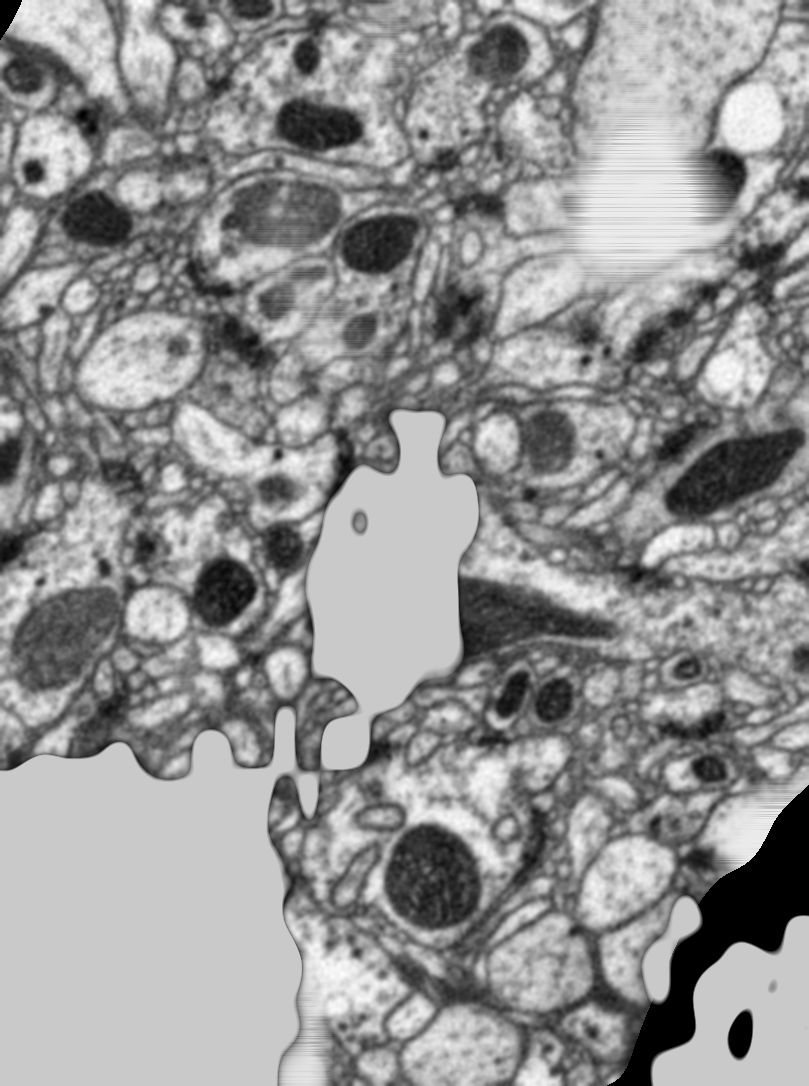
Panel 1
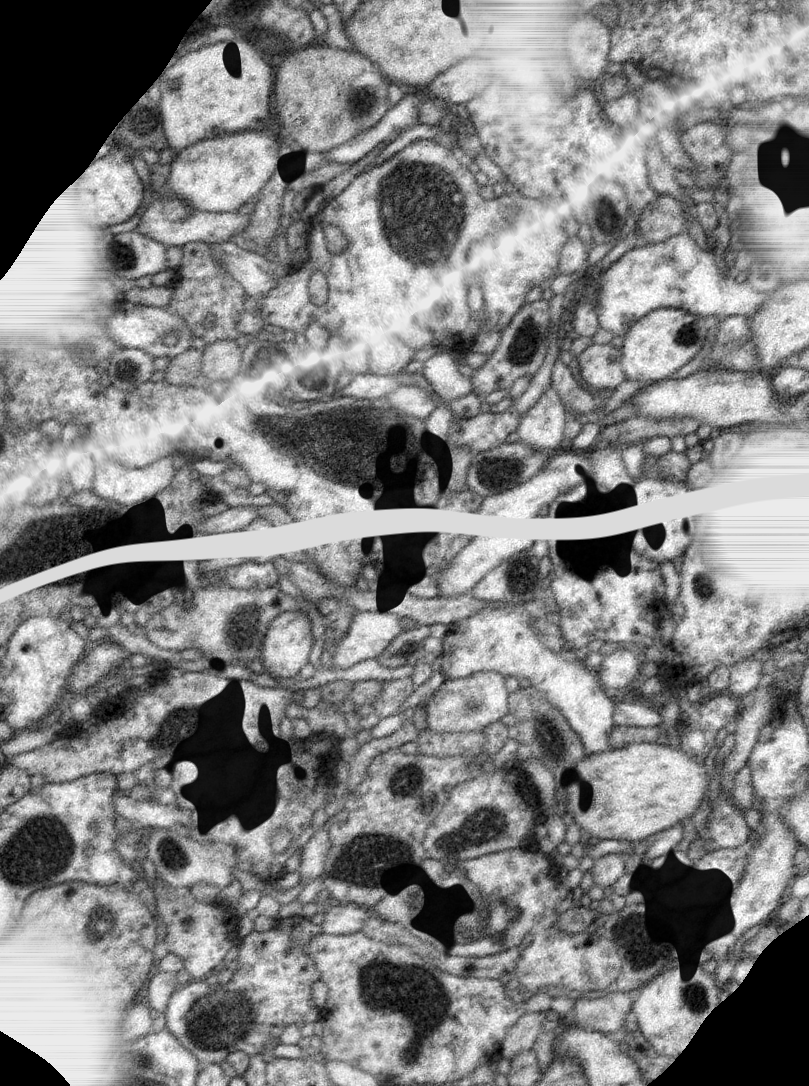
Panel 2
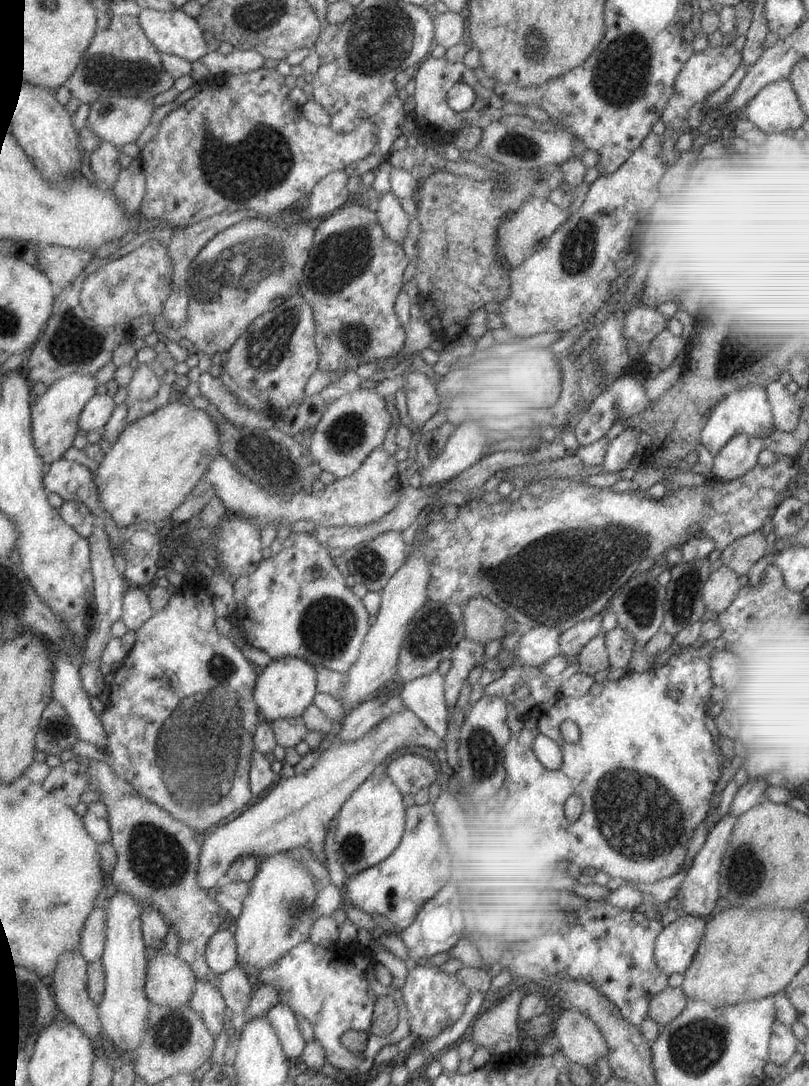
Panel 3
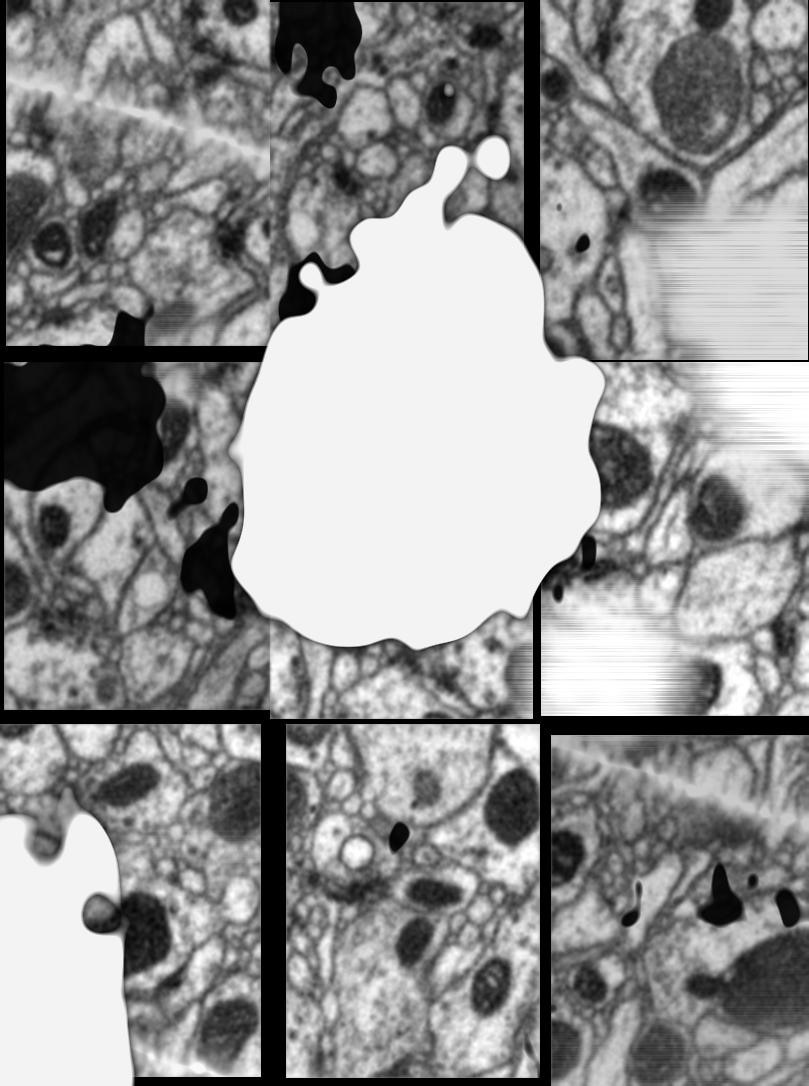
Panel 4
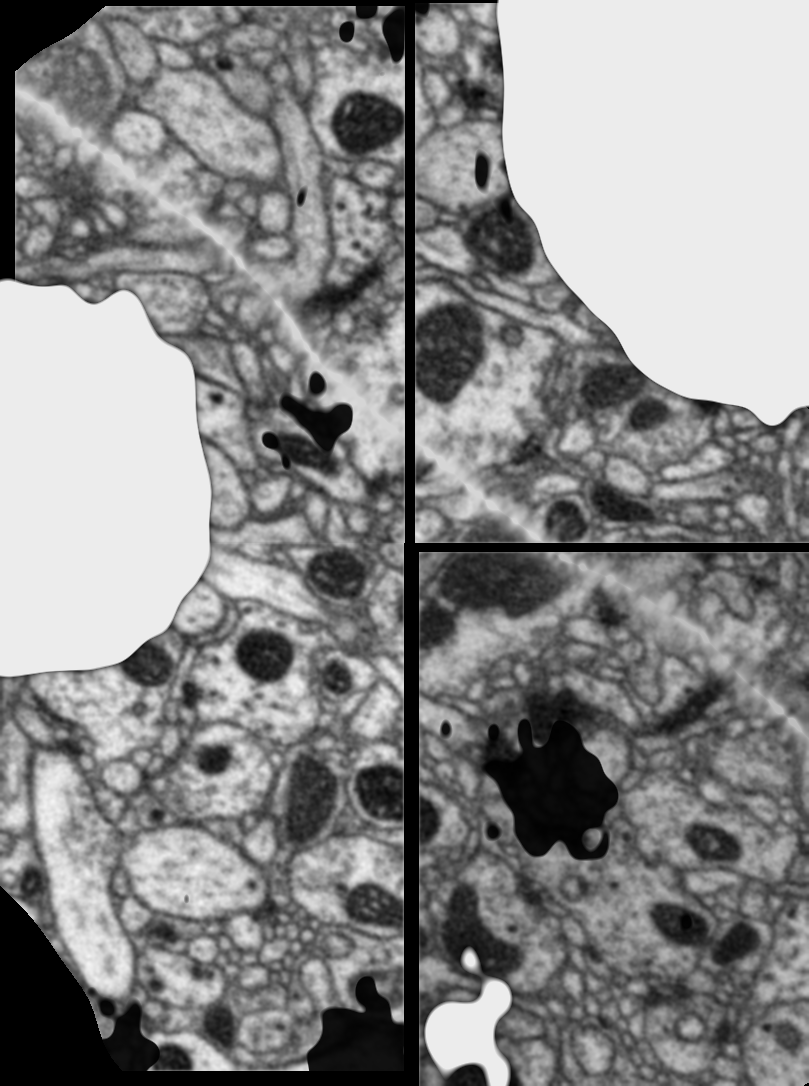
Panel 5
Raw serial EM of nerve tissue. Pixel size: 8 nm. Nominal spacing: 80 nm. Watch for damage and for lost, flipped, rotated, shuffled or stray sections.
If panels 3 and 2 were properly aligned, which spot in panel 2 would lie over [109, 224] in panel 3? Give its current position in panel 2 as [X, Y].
[553, 1023]

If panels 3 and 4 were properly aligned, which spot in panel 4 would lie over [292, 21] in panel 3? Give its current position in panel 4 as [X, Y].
[158, 790]

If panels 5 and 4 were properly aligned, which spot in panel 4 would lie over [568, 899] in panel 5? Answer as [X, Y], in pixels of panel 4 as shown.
[345, 1030]

